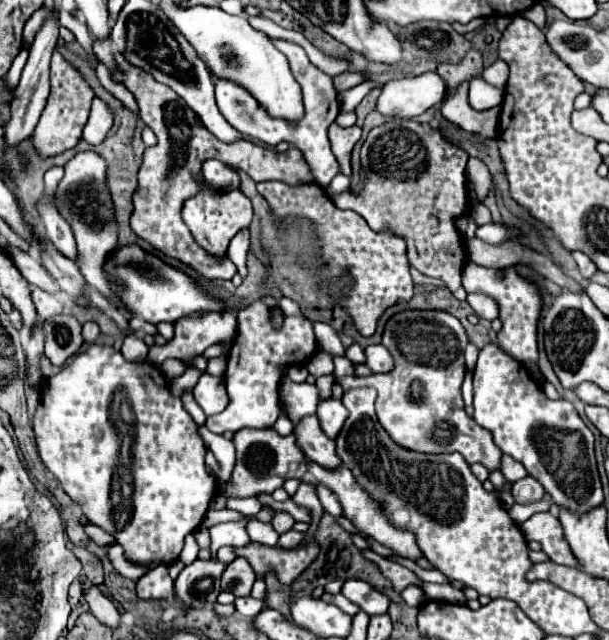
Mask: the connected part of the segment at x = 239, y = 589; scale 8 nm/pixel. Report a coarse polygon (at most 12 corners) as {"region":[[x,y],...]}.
{"region":[[235,559],[221,577],[221,589],[247,597],[257,575],[247,559]]}

